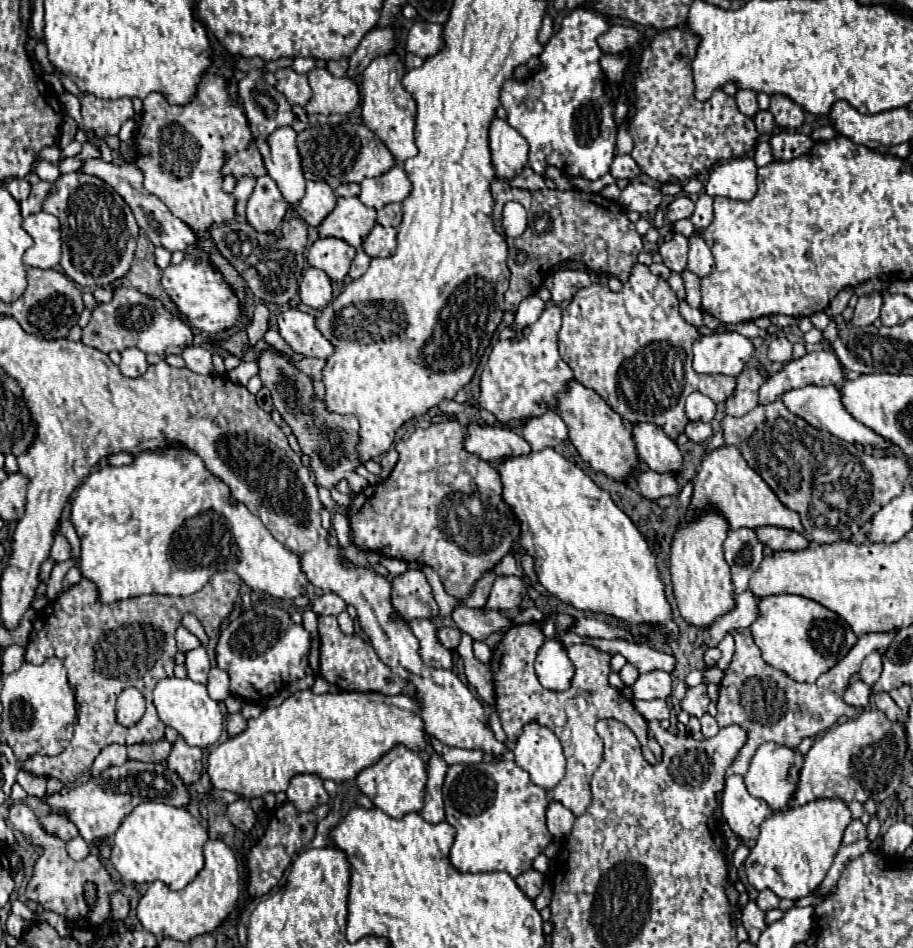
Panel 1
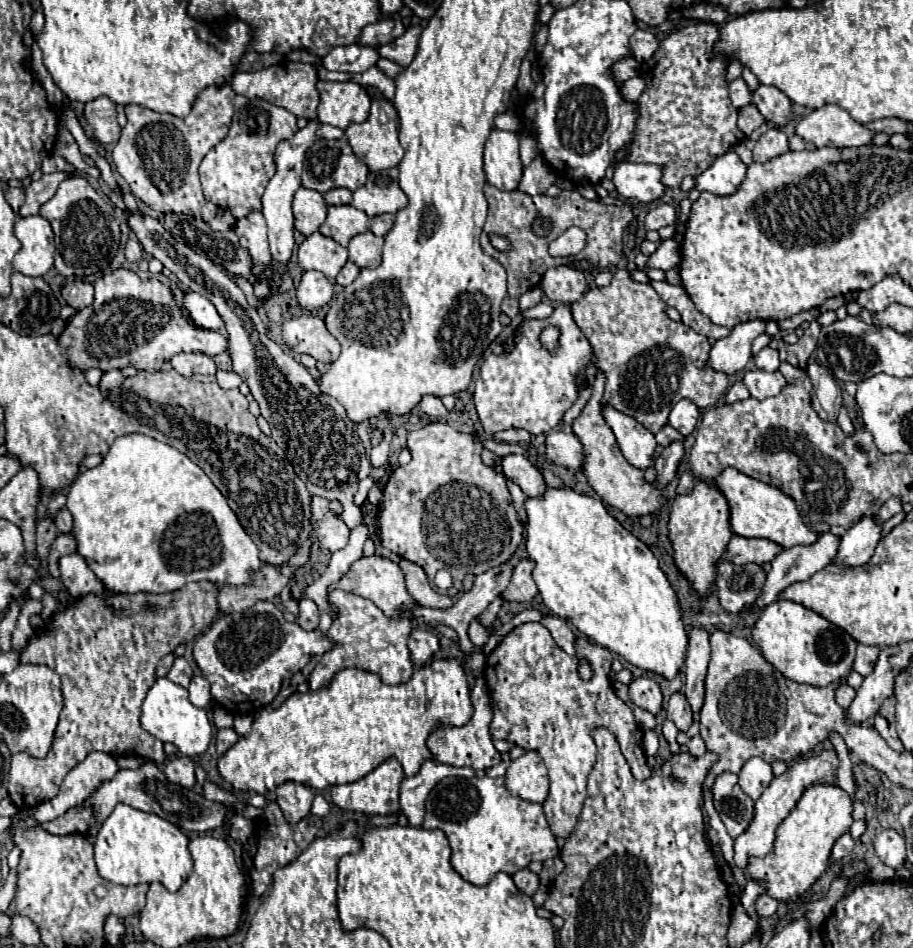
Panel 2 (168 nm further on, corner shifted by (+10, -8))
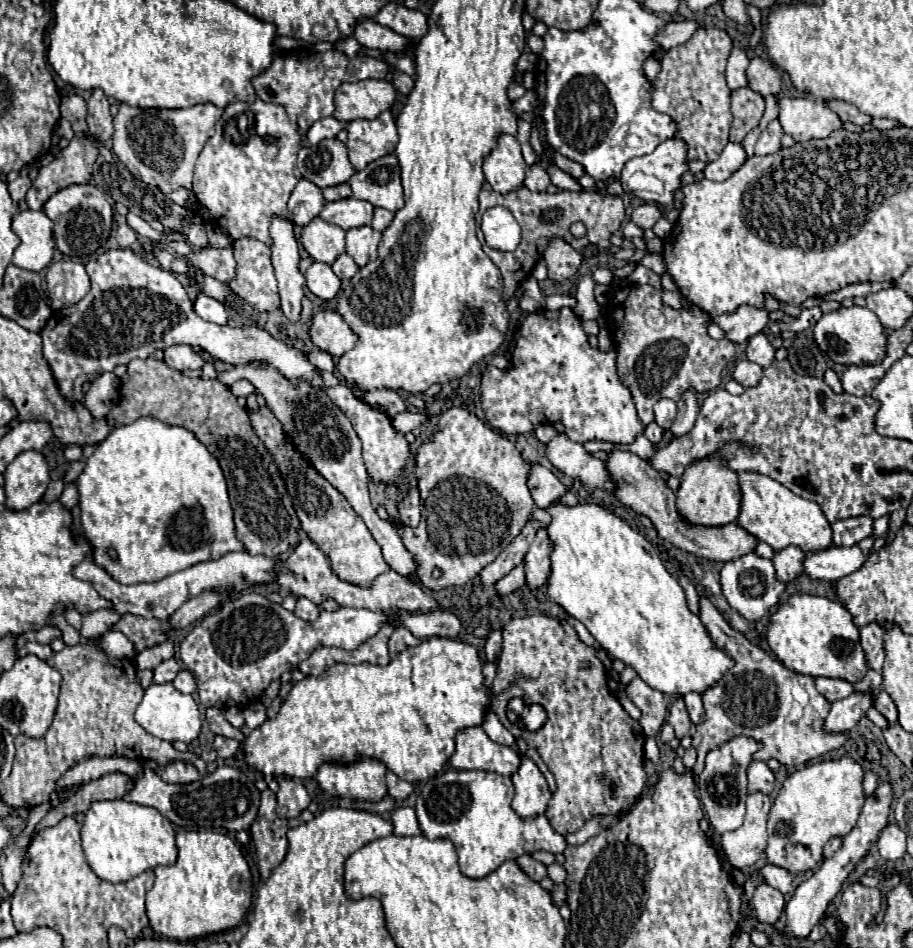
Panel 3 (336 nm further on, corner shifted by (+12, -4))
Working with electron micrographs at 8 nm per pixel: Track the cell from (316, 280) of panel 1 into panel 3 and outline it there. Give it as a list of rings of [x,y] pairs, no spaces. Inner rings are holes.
[[[314,262],[308,270],[306,270],[306,286],[308,290],[322,298],[322,300],[332,300],[336,298],[338,290],[340,290],[340,278],[332,272],[330,264],[324,262]]]

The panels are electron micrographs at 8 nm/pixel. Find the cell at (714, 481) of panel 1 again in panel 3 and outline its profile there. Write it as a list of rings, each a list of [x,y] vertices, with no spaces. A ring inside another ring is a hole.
[[[740,472],[740,488],[742,508],[738,524],[756,540],[766,542],[774,552],[780,552],[788,546],[798,546],[806,554],[812,554],[834,546],[832,528],[816,502],[800,498],[770,476],[762,476],[756,472]]]

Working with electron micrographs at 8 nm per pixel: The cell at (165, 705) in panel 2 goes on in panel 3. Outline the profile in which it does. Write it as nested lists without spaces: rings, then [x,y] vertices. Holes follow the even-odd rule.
[[[150,684],[148,686],[148,690],[144,692],[144,700],[140,702],[136,710],[136,722],[156,738],[162,738],[168,742],[182,740],[186,744],[198,738],[200,726],[202,726],[198,704],[194,702],[194,698],[190,694],[178,692],[172,684]]]

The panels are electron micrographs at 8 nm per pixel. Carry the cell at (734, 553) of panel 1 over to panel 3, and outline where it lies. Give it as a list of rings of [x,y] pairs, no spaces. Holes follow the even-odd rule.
[[[748,552],[736,560],[726,562],[720,572],[720,584],[728,604],[750,622],[764,618],[770,612],[770,608],[774,608],[780,602],[780,596],[786,590],[786,582],[776,578],[772,560],[760,558],[756,552]]]

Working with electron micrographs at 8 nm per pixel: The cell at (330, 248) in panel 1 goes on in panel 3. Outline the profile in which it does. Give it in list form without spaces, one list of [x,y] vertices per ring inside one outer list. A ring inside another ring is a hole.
[[[316,216],[302,230],[302,246],[316,262],[332,264],[344,252],[344,236],[346,232],[340,226],[328,224]]]

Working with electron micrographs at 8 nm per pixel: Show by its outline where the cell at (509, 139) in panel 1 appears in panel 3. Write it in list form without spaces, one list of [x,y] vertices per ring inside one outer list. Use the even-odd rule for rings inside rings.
[[[500,136],[498,146],[484,160],[484,176],[494,192],[508,194],[522,186],[526,178],[526,162],[514,136]]]

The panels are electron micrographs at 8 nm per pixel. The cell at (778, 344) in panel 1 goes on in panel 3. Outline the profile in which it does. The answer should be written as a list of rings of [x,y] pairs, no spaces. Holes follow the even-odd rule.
[[[762,332],[756,334],[756,336],[752,336],[752,338],[748,340],[746,358],[748,358],[750,362],[760,364],[762,368],[768,368],[768,366],[772,364],[772,360],[774,360],[774,348],[772,348],[772,344],[768,342],[768,338],[766,338]]]

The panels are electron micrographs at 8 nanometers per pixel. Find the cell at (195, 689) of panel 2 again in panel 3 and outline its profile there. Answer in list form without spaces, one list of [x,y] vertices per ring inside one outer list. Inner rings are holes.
[[[180,670],[180,672],[176,674],[176,678],[172,680],[172,684],[174,684],[174,688],[180,690],[182,694],[192,694],[192,692],[196,690],[196,680],[194,680],[194,676],[192,676],[188,670]]]

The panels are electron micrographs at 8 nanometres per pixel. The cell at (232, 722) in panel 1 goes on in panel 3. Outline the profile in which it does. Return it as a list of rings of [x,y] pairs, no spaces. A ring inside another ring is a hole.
[[[216,736],[214,738],[214,750],[218,752],[220,758],[232,758],[240,752],[242,744],[238,740],[232,740],[232,738],[224,738],[224,736]]]

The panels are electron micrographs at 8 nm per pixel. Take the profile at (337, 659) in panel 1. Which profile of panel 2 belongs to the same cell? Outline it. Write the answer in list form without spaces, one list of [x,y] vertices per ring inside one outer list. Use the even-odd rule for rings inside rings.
[[[334,590],[330,600],[338,606],[340,616],[332,622],[328,630],[328,640],[334,642],[332,650],[328,650],[322,660],[312,670],[308,684],[312,690],[322,690],[330,684],[330,680],[346,668],[358,668],[368,670],[380,676],[384,684],[398,686],[410,680],[414,674],[416,664],[410,660],[410,648],[408,648],[408,636],[412,632],[412,620],[408,618],[388,618],[380,608],[376,608],[370,600],[344,592]],[[384,664],[388,668],[384,668]]]

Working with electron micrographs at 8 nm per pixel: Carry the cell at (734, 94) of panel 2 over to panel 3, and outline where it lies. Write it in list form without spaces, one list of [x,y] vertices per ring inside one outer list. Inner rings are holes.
[[[734,46],[730,56],[728,56],[728,64],[726,64],[726,82],[728,82],[728,88],[730,90],[736,90],[736,88],[742,88],[748,84],[746,80],[746,68],[748,68],[748,54],[742,46]]]

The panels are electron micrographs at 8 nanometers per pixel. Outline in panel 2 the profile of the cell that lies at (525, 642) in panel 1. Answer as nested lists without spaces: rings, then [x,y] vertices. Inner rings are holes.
[[[538,622],[516,626],[500,640],[494,652],[486,656],[484,678],[494,712],[490,736],[520,748],[538,750],[544,758],[550,772],[550,794],[542,806],[554,836],[568,838],[582,812],[586,780],[596,760],[596,744],[590,736],[592,728],[604,726],[616,736],[634,778],[644,780],[652,774],[642,750],[642,728],[632,710],[614,694],[610,684],[610,664],[610,650],[588,638],[576,640],[576,656],[566,654]],[[582,660],[596,670],[590,680],[582,680],[578,674]]]

